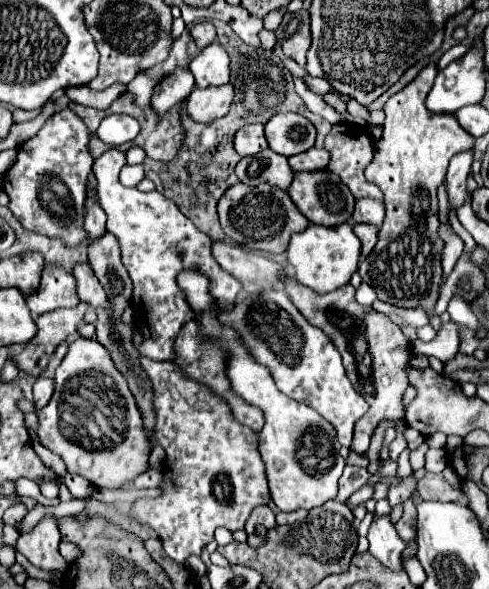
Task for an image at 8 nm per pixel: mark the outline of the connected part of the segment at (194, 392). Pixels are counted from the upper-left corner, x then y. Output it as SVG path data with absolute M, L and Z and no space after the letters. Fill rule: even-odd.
M140 356L140 366L152 382L154 388L154 430L152 438L166 450L166 462L162 472L162 494L156 498L138 498L132 510L126 514L138 524L150 526L162 540L164 552L178 564L184 564L188 556L200 556L208 542L214 540L216 528L226 528L236 532L244 528L248 516L254 508L266 506L270 502L270 490L266 484L264 462L258 454L258 436L252 428L238 424L230 408L214 396L206 386L196 384L180 374L178 366L172 362L156 362Z

